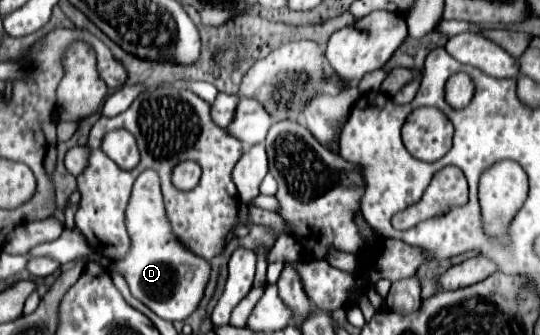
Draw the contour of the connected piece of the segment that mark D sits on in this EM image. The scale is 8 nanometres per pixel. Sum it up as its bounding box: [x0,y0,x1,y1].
[115,171,209,319]

